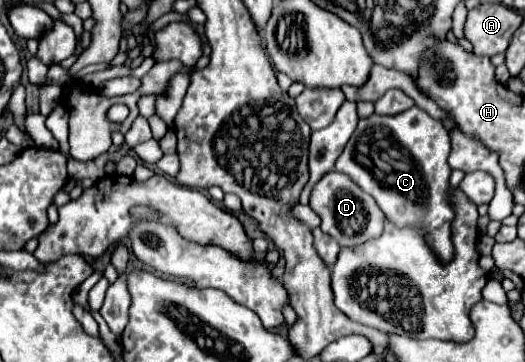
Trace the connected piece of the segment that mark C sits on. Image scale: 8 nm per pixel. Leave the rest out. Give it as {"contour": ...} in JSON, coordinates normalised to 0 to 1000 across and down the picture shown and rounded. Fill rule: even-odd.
{"contour":[[[800,296],[762,318],[709,318],[686,329],[674,373],[644,434],[636,472],[659,478],[686,522],[705,533],[739,610],[754,627],[800,633],[827,704],[846,727],[865,710],[861,610],[865,566],[857,555],[857,373],[834,329],[823,329]]]}

